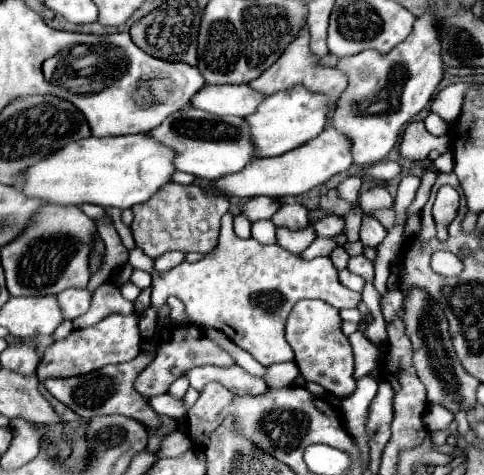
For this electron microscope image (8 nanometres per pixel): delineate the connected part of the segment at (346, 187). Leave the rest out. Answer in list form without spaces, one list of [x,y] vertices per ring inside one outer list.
[[[351,176],[351,178],[347,178],[347,180],[343,180],[341,184],[339,184],[339,196],[341,198],[345,198],[345,200],[349,200],[349,202],[353,202],[353,204],[357,204],[357,194],[359,194],[359,188],[361,188],[361,178],[357,178],[357,176]]]

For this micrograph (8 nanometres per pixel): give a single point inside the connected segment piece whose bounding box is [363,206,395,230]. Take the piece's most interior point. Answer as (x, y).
(387, 217)

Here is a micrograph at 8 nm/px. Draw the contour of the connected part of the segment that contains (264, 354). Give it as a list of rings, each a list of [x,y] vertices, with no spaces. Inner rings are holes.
[[[225,214],[221,220],[221,236],[213,254],[207,254],[199,262],[183,262],[169,272],[157,272],[153,258],[135,248],[129,254],[129,264],[137,270],[145,270],[153,278],[151,308],[141,314],[139,330],[149,340],[157,322],[157,306],[165,304],[169,296],[177,296],[185,304],[185,314],[191,324],[207,326],[227,334],[239,348],[249,352],[259,364],[271,366],[277,362],[291,362],[293,350],[285,340],[285,320],[297,300],[317,298],[337,310],[355,308],[361,302],[361,294],[345,288],[337,278],[337,268],[325,256],[305,260],[279,244],[259,244],[255,238],[237,238],[233,232],[233,214]]]

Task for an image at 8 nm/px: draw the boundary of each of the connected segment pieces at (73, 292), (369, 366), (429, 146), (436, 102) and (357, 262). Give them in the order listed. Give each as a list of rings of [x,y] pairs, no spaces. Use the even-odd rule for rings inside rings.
[[[69,288],[69,290],[63,290],[61,294],[57,294],[65,320],[75,320],[81,314],[85,314],[89,310],[91,298],[93,298],[93,292],[87,288]]]
[[[361,330],[353,332],[349,336],[349,342],[353,346],[353,354],[355,354],[355,378],[361,378],[369,372],[373,372],[377,368],[379,362],[379,348],[373,346]]]
[[[411,122],[403,132],[399,154],[411,162],[423,162],[433,148],[449,148],[449,136],[431,136],[423,122]]]
[[[451,84],[437,92],[437,96],[431,102],[431,112],[439,114],[445,122],[453,122],[457,114],[461,112],[463,92],[467,90],[467,84]]]
[[[363,256],[351,258],[351,260],[349,260],[347,270],[349,270],[349,272],[353,272],[353,274],[363,276],[367,282],[369,282],[369,280],[373,280],[373,262],[369,262],[369,260],[367,260],[367,258],[363,258]]]

